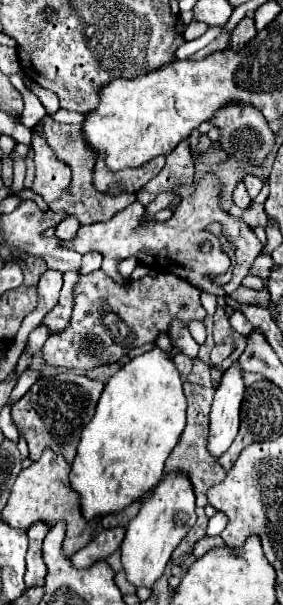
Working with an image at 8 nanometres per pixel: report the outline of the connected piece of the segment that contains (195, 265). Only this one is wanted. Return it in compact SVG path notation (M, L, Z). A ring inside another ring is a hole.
M206 174L197 183L196 190L191 197L183 198L180 201L180 205L176 207L176 213L168 221L160 223L160 221L154 221L154 219L146 219L146 209L136 201L136 203L128 205L126 209L118 211L112 219L108 219L104 223L82 225L76 239L70 241L70 243L66 241L64 245L78 251L80 255L90 253L90 251L102 253L104 260L101 269L122 285L126 284L126 280L123 280L116 267L120 259L126 259L128 255L132 255L153 270L168 271L168 273L174 273L176 277L186 279L188 283L192 283L200 291L206 291L206 293L212 293L212 295L230 295L232 291L238 289L240 281L246 277L252 261L256 259L256 255L262 247L260 247L260 241L254 235L254 231L242 219L232 217L230 213L226 213L220 207L220 199L222 199L222 183L218 181L218 177L214 174ZM214 222L222 225L222 233L232 243L234 253L236 253L236 265L232 267L232 279L224 287L214 285L210 281L210 275L212 273L214 275L224 273L230 267L230 259L228 259L228 255L224 255L218 249L218 239L211 233L202 231ZM206 241L210 241L210 245L212 245L212 249L208 253L200 251L200 245L206 243Z

